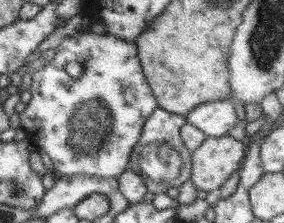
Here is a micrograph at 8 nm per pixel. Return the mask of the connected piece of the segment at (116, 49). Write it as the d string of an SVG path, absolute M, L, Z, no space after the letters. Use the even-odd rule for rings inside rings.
M88 28L78 31L72 37L64 37L55 49L54 59L39 71L34 72L30 92L32 98L19 113L22 129L28 141L37 149L43 149L52 160L56 176L86 174L100 178L117 178L128 167L134 145L138 143L144 122L158 108L149 83L138 60L135 43L122 41L112 35L97 35ZM78 62L83 67L80 77L71 77L64 67Z

